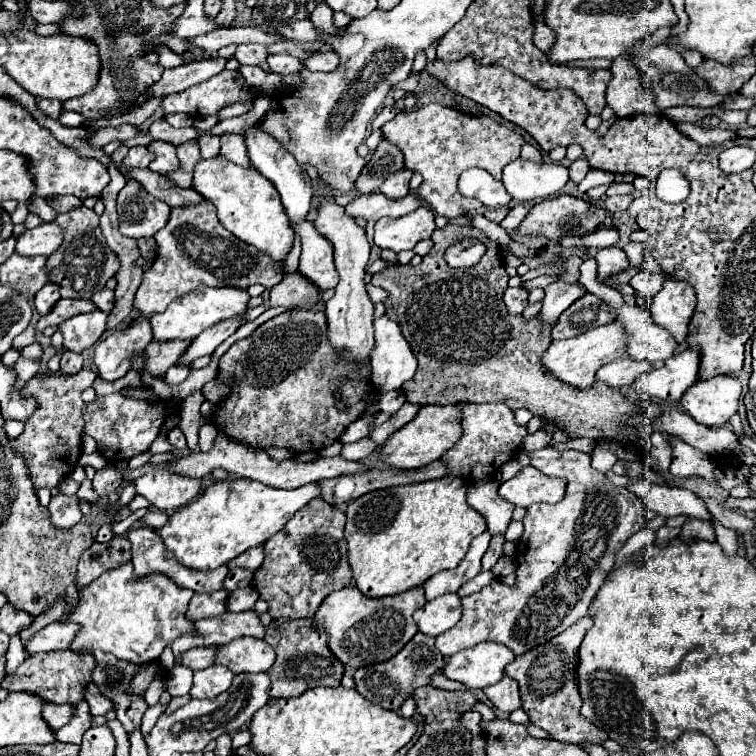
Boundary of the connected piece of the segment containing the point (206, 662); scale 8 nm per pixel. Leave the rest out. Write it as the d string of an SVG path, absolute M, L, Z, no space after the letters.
M195 647L189 651L181 653L181 665L197 671L197 669L205 669L215 661L215 651L217 647Z

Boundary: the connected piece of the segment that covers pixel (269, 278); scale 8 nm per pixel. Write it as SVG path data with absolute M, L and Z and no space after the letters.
M207 199L199 205L171 207L169 223L155 235L155 241L157 259L153 267L143 273L143 281L133 303L133 307L143 315L165 311L171 301L197 289L199 285L247 289L249 285L259 283L271 289L283 279L283 265L275 263L275 259L267 253L235 239L235 235L219 223L215 205Z

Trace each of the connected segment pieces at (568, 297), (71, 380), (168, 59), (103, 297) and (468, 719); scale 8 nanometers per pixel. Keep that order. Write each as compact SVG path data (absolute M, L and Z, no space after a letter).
M553 283L553 285L545 287L541 319L549 325L555 325L559 315L585 293L587 293L587 289L579 283Z
M83 369L79 375L73 375L73 377L35 375L31 381L27 381L25 391L35 395L37 411L25 423L23 435L13 439L11 445L19 455L27 459L27 467L31 471L31 481L35 489L57 487L61 479L65 479L77 465L77 459L81 455L81 439L83 439L81 393L83 389L91 387L93 381L95 381L95 373L89 369Z
M159 45L158 55L159 55L159 63L164 68L174 68L184 64L183 55L178 55L171 51L169 48L165 48L165 45Z
M101 289L93 295L93 303L99 305L101 311L111 311L113 305L115 305L115 295L111 289Z
M469 711L469 713L465 713L465 715L461 717L461 723L467 725L473 735L479 735L479 733L481 733L481 727L479 727L479 723L481 723L481 713Z

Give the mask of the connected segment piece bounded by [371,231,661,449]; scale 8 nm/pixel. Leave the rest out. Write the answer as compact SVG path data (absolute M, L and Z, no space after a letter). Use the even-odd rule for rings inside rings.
M435 231L435 247L423 257L421 265L401 265L401 267L387 267L381 273L375 273L371 283L375 287L381 287L389 293L385 307L387 317L399 323L405 339L411 345L411 351L415 351L415 357L419 359L419 371L403 383L401 391L405 393L407 401L429 405L429 403L441 403L441 405L455 405L455 403L507 403L513 411L515 409L529 409L533 415L543 419L545 423L553 423L561 427L571 439L575 437L589 437L593 441L597 439L617 439L617 441L629 441L643 449L649 447L649 435L653 433L653 423L661 417L661 407L653 399L629 399L621 389L607 387L605 383L593 383L587 391L579 391L577 387L569 387L567 383L555 379L541 363L541 353L551 343L551 327L543 327L539 323L539 315L525 319L523 315L511 315L503 303L503 293L507 289L509 275L505 271L505 265L501 261L501 247L491 241L483 231ZM465 235L475 235L487 245L487 253L479 261L479 265L471 269L451 269L443 253L449 245L461 241ZM631 415L643 415L643 425L631 425L631 427L645 427L643 435L629 435L625 429L629 427L625 423Z

